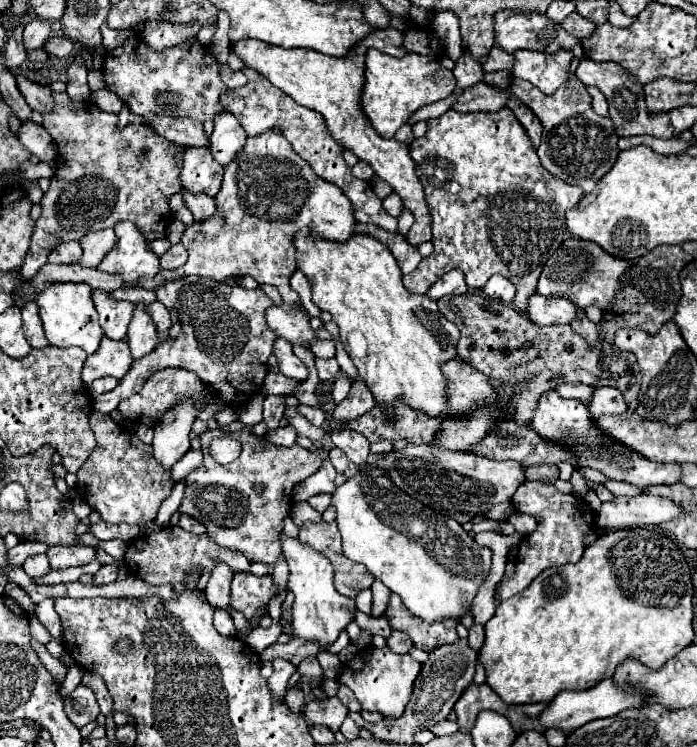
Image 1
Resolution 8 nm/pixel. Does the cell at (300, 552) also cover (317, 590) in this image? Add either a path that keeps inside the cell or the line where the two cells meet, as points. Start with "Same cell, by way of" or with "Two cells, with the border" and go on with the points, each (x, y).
Same cell, by way of (306, 571)

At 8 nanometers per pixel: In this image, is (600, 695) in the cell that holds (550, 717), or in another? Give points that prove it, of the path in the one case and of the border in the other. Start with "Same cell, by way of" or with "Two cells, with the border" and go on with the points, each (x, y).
Same cell, by way of (576, 705)

